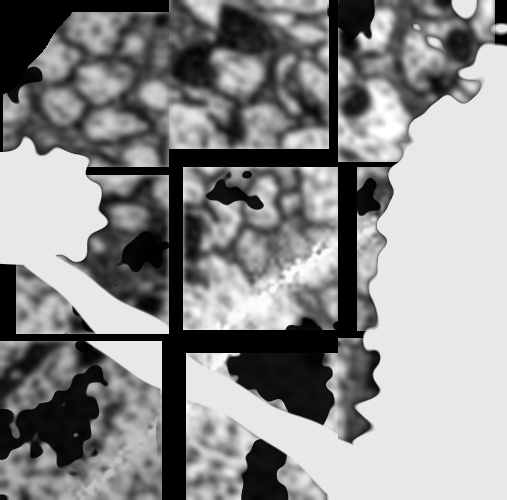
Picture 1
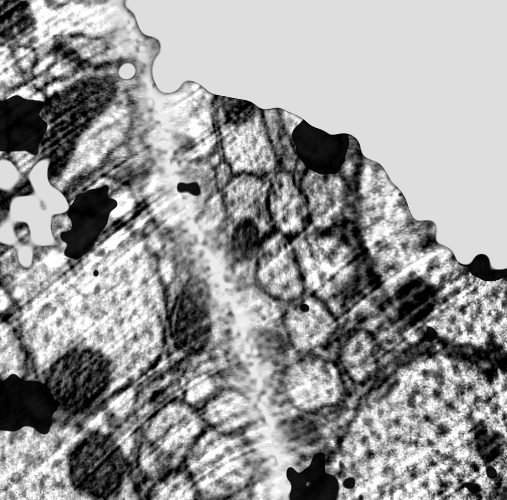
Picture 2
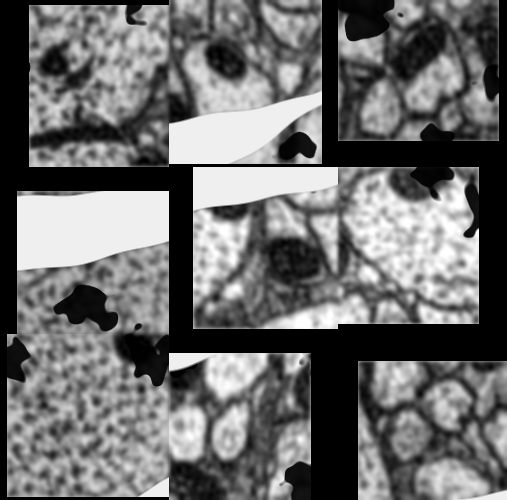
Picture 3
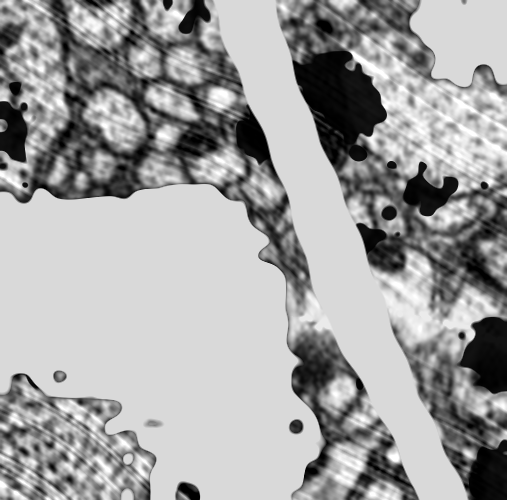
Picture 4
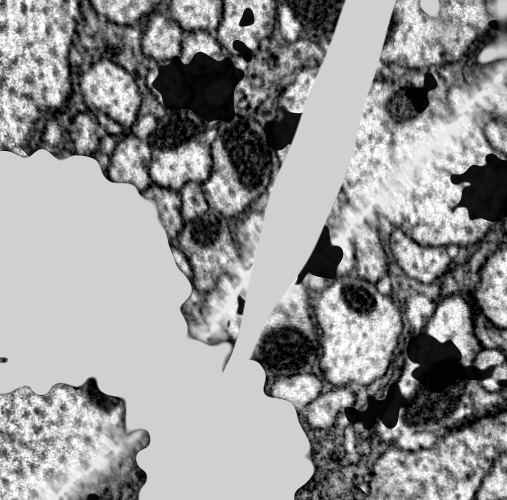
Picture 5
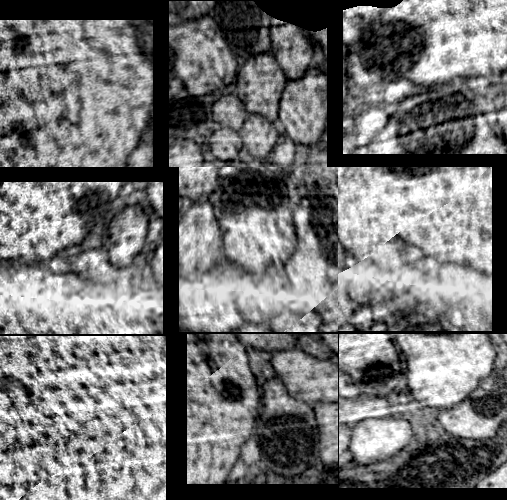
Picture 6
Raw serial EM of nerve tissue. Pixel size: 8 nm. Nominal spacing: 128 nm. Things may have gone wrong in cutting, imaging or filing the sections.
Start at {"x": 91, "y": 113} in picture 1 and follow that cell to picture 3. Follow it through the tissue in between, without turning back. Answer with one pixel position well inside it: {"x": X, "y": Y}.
{"x": 405, "y": 8}

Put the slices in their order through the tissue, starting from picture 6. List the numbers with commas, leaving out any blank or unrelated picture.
6, 2, 3, 5, 4, 1

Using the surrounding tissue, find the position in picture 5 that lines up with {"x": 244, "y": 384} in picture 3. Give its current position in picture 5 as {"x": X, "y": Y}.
{"x": 360, "y": 383}

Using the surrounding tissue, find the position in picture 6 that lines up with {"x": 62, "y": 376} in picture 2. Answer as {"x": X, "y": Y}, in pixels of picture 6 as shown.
{"x": 453, "y": 122}

